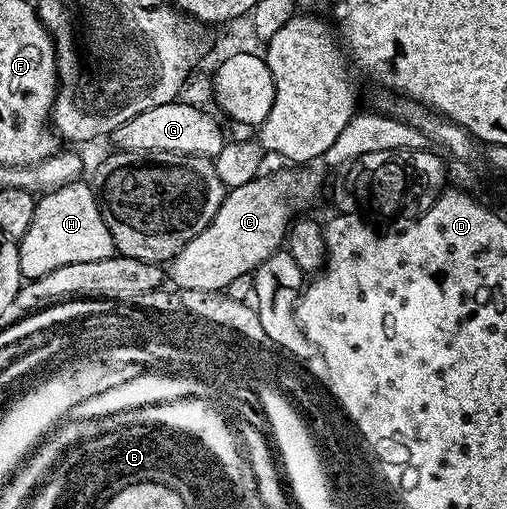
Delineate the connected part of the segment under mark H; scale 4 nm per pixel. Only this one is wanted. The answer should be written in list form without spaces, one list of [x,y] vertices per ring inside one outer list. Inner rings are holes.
[[[79,181],[45,192],[35,202],[32,225],[22,234],[18,256],[23,280],[39,279],[60,265],[76,261],[104,261],[115,255],[112,233],[102,220],[98,197],[89,182]]]

